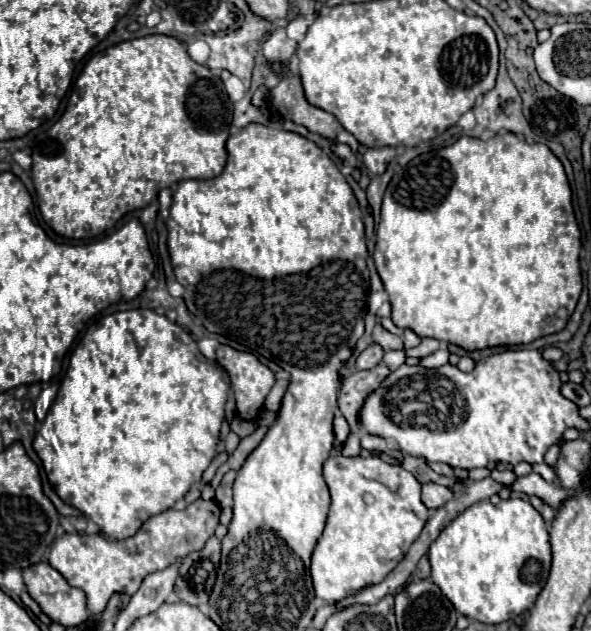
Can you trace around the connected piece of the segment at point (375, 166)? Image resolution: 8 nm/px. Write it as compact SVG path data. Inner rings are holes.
M385 146L385 148L369 148L369 150L363 154L363 162L365 162L365 166L369 168L371 174L379 176L379 174L383 174L383 172L387 170L389 162L391 162L395 156L397 156L397 154L395 154L395 148L389 148L389 146Z

